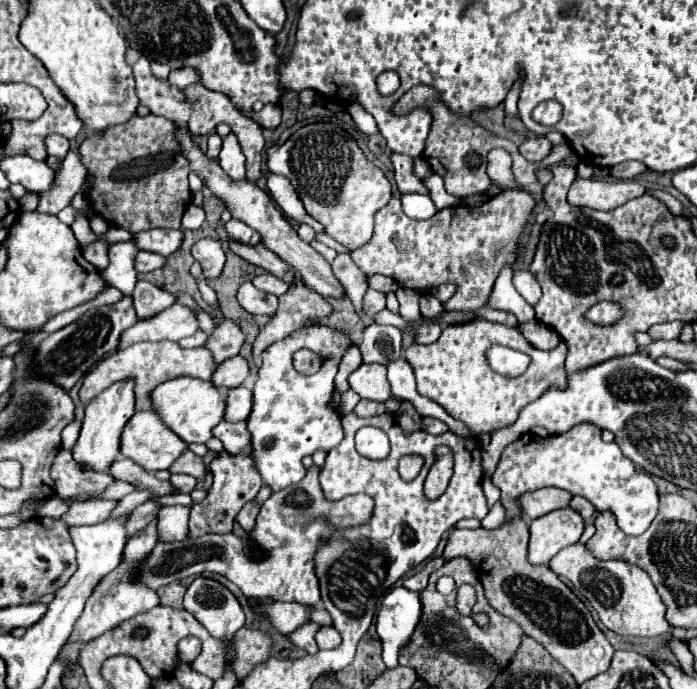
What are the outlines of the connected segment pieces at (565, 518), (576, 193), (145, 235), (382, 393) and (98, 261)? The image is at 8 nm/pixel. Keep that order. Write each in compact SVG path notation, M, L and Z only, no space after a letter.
M572 508L548 512L530 524L530 564L548 564L562 548L576 544L584 532L582 516Z
M576 176L570 186L570 204L588 206L594 210L614 210L630 198L642 196L646 190L638 182L606 180L606 178L580 178Z
M162 228L162 230L144 230L140 234L136 234L136 246L140 250L148 250L148 252L158 252L158 254L164 254L164 256L170 256L174 254L180 244L184 240L184 232L182 230L168 230L168 228Z
M362 364L358 370L354 370L348 378L350 388L366 400L386 402L392 392L390 384L386 380L386 366L384 364Z
M94 240L92 244L82 248L82 256L94 264L96 269L105 269L108 266L108 242L104 240Z

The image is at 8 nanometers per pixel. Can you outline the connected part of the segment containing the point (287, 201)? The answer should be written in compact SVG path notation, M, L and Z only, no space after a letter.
M266 170L266 186L268 186L268 190L270 190L274 202L282 208L282 212L284 212L288 218L294 218L294 220L300 222L300 224L308 224L316 233L325 232L325 228L322 224L316 220L312 220L312 218L308 216L308 212L304 210L304 206L302 206L298 194L296 194L296 190L290 186L290 182L288 182L286 178L276 176L276 174L272 174L272 172Z

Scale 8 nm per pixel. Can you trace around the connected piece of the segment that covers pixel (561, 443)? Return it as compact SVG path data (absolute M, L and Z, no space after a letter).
M576 424L564 434L540 438L536 434L524 434L504 448L492 484L500 488L500 504L506 508L506 520L524 518L520 508L520 496L544 487L558 487L588 498L598 512L612 510L618 518L624 534L642 534L658 512L658 486L654 478L630 464L616 444L602 440L602 430L596 424Z

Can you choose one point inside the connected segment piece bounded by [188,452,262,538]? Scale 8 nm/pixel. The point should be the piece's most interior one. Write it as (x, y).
(236, 481)

